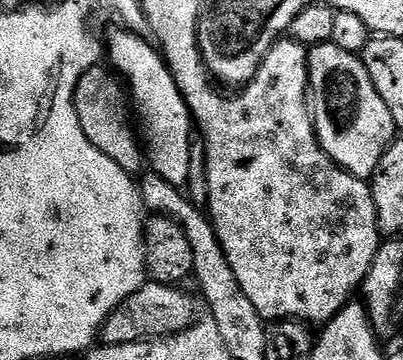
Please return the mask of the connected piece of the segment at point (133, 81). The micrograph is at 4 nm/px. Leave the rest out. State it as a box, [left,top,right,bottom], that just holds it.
[107,28,195,188]

